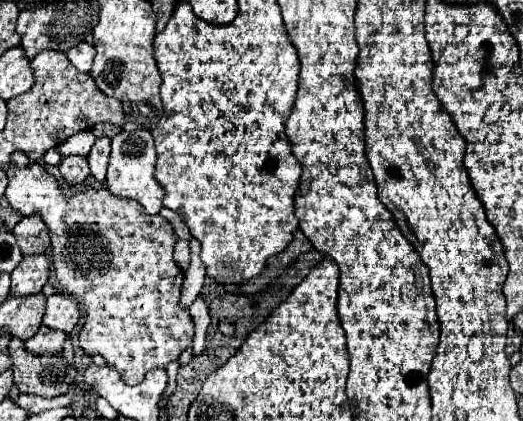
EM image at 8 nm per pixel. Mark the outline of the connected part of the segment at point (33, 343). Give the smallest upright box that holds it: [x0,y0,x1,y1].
[24,327,66,355]

